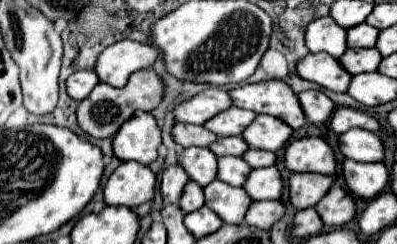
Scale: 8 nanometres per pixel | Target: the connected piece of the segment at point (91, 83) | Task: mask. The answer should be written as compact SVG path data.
M83 69L83 71L75 71L69 79L67 79L67 93L75 99L81 101L85 99L93 87L99 83L99 77L95 73L95 69Z

